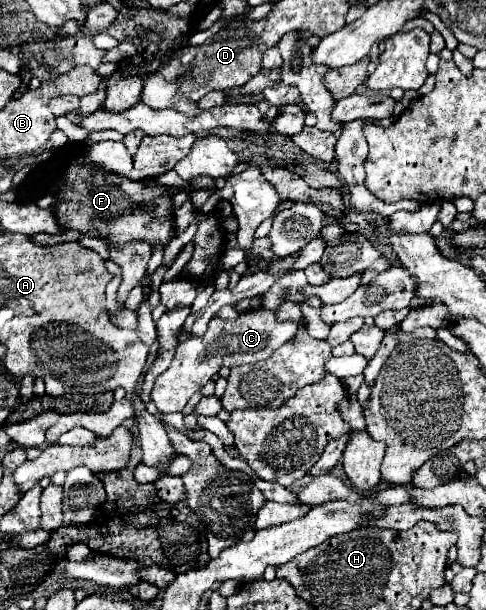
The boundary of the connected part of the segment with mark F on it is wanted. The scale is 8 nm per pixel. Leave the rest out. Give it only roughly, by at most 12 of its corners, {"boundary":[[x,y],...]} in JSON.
{"boundary":[[77,156],[53,188],[57,224],[167,246],[169,186],[97,172]]}

